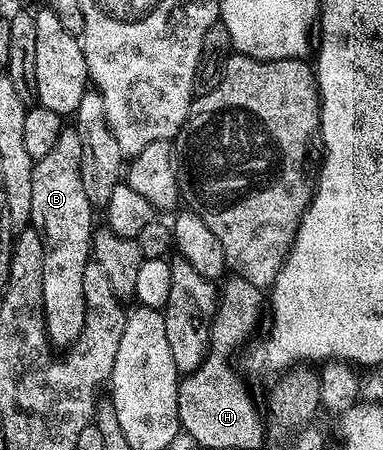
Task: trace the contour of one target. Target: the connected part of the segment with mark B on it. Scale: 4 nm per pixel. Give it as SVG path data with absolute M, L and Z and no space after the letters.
M75 128L62 129L55 148L47 156L36 159L31 176L32 229L41 235L45 249L43 260L43 300L45 301L45 333L54 347L69 346L87 330L85 294L87 298L87 271L91 265L93 248L93 214L95 207L83 192L81 157L83 144Z

